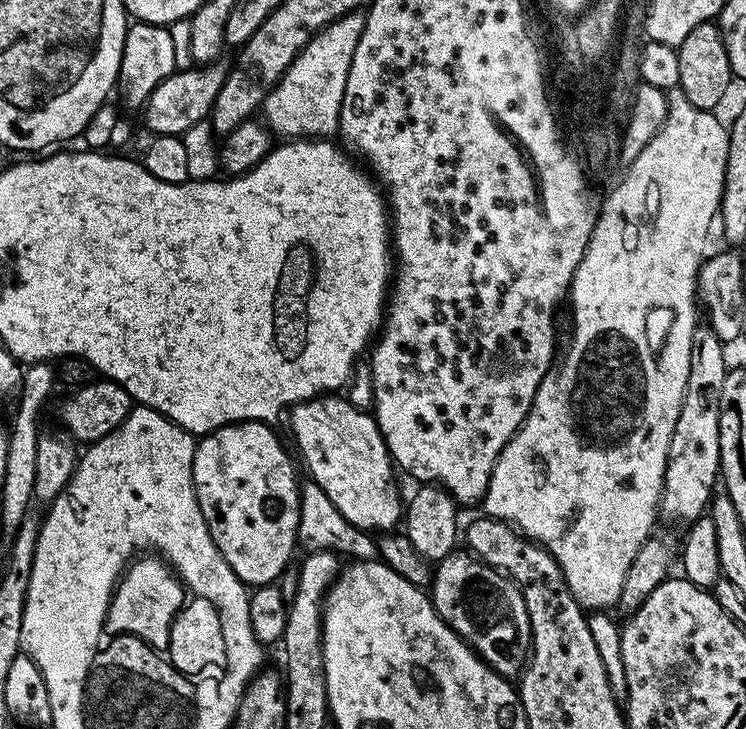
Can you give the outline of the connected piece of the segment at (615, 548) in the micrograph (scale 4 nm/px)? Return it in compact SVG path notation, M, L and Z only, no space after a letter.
M669 91L666 122L660 127L658 134L650 138L650 142L641 150L638 158L634 158L627 165L628 173L625 174L624 181L608 197L603 197L600 216L596 219L588 249L572 279L570 289L572 341L564 352L564 361L561 364L559 361L554 370L549 371L538 386L532 409L528 411L524 425L509 438L507 446L496 459L482 501L483 511L487 515L495 520L505 520L513 528L519 528L528 539L536 541L547 552L552 553L564 576L564 583L572 592L573 598L585 610L608 610L611 609L611 604L613 607L619 601L622 582L626 582L626 570L630 570L630 562L634 562L640 547L647 542L649 536L653 535L655 528L652 527L655 526L656 520L658 521L670 438L674 434L674 422L678 422L678 414L686 390L686 378L690 378L690 346L692 335L696 333L698 327L696 276L699 274L700 263L705 255L704 247L708 244L708 231L714 228L714 221L720 210L720 199L724 189L728 128L725 121L724 124L720 120L708 124L712 118L714 118L712 112L694 106L694 102L690 102L690 98L686 98L684 92Z

